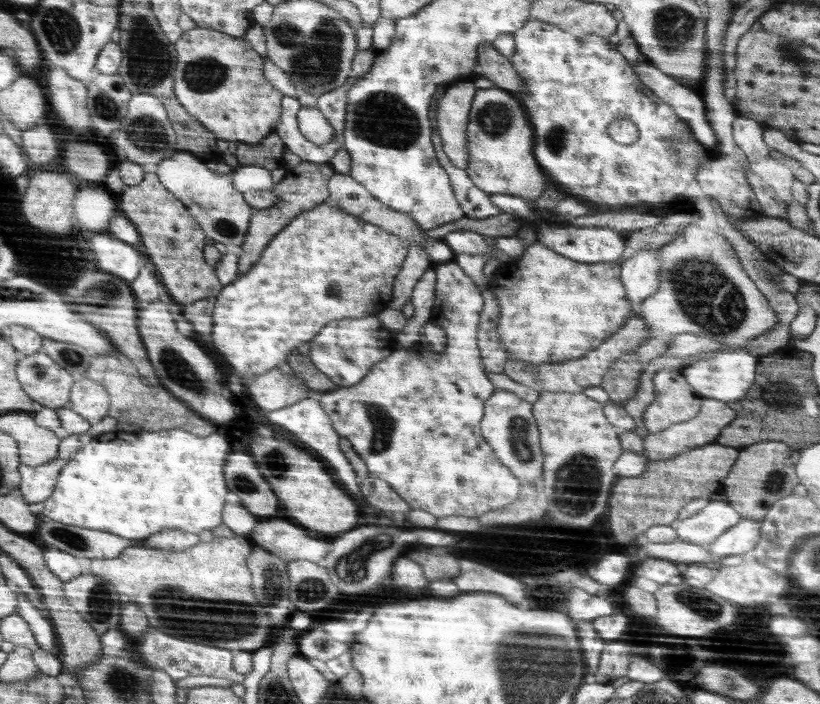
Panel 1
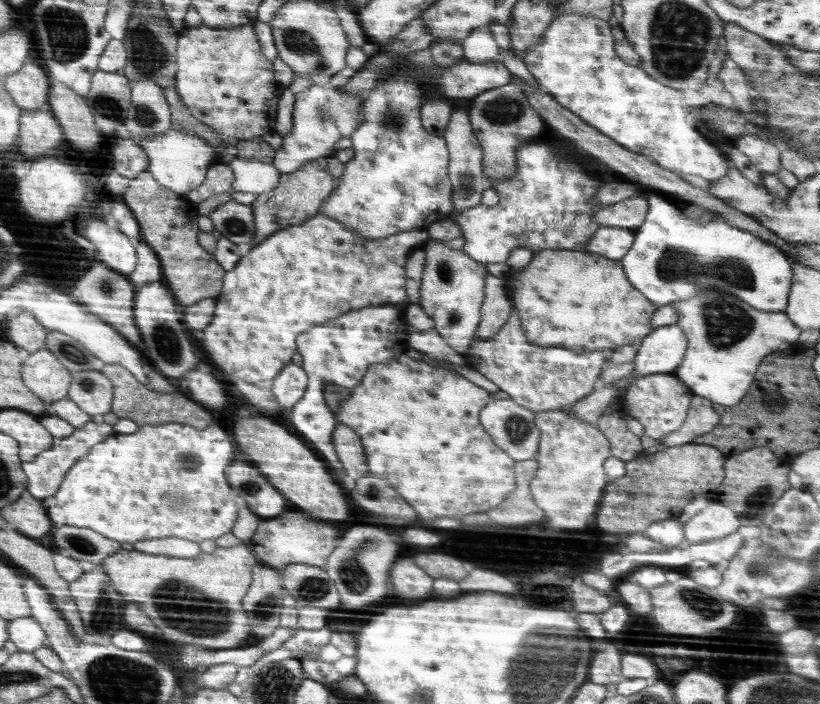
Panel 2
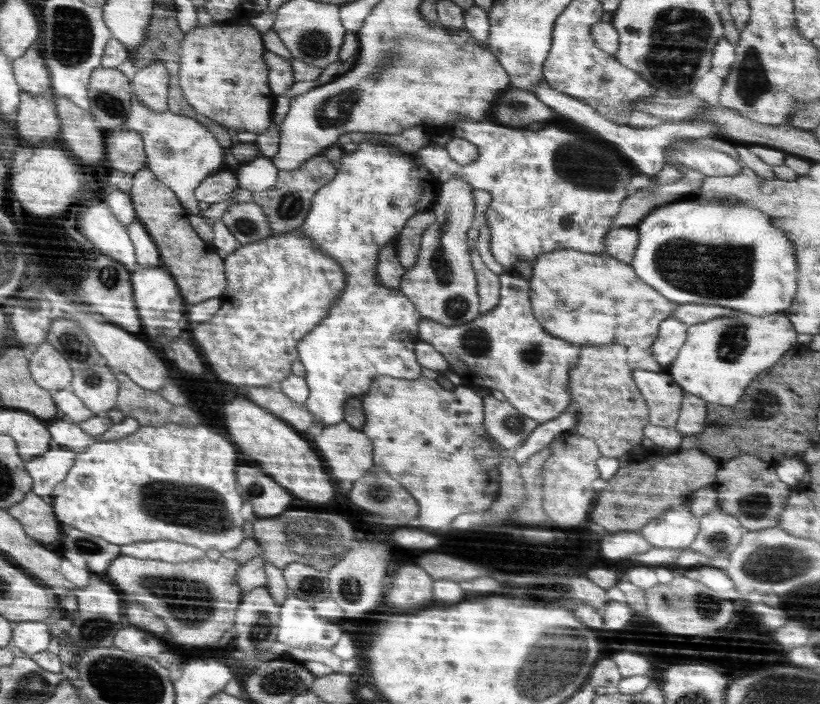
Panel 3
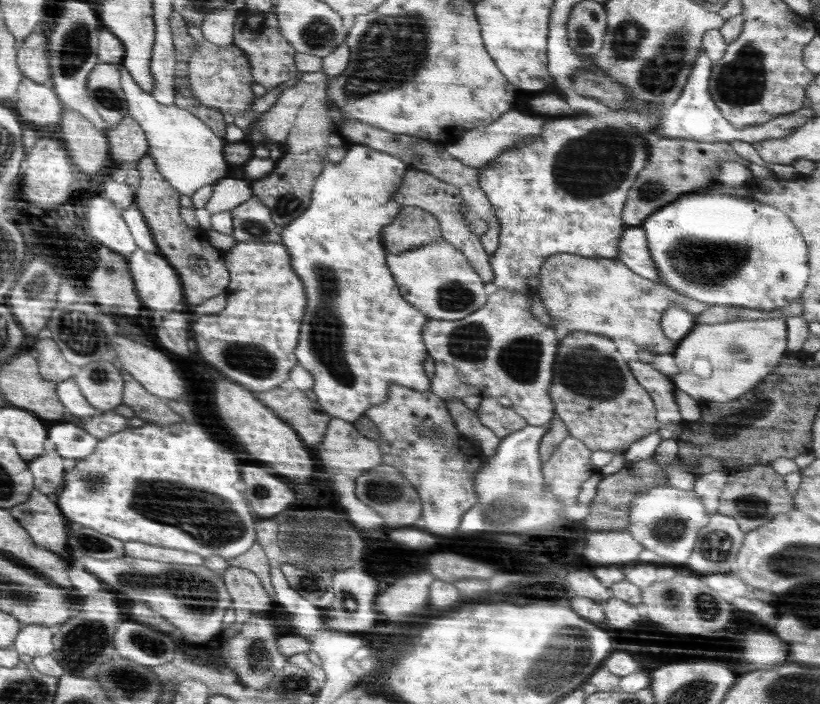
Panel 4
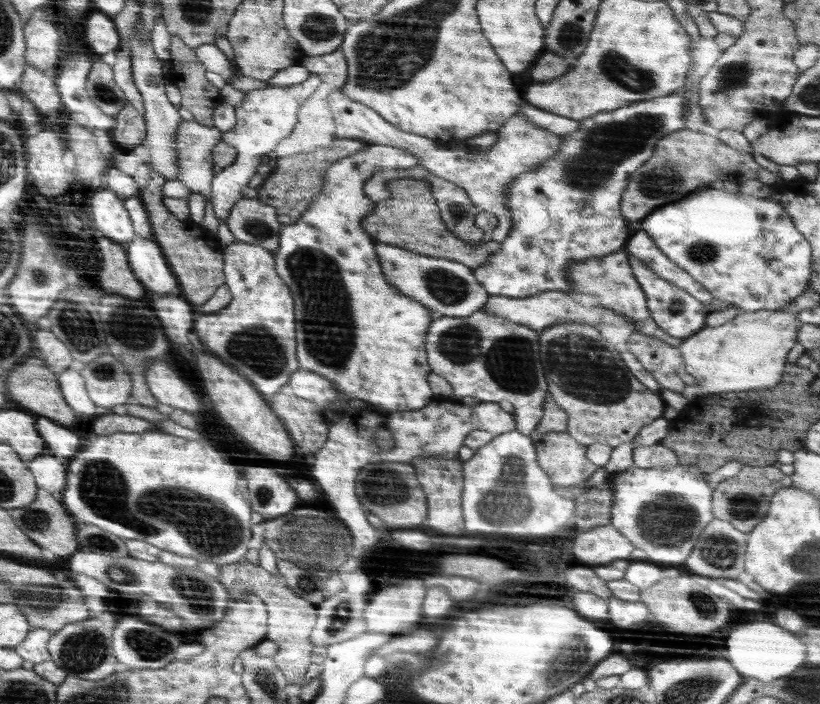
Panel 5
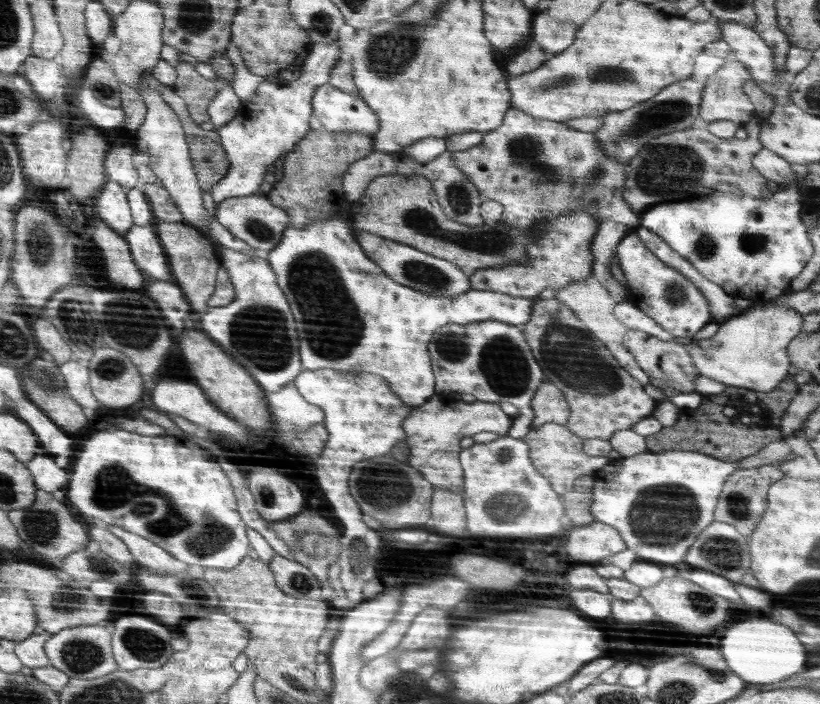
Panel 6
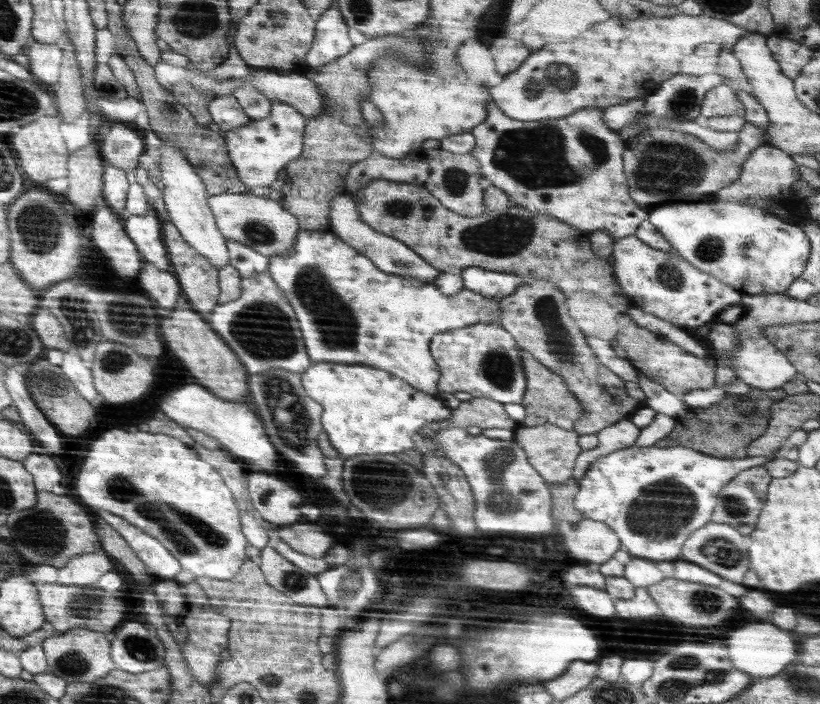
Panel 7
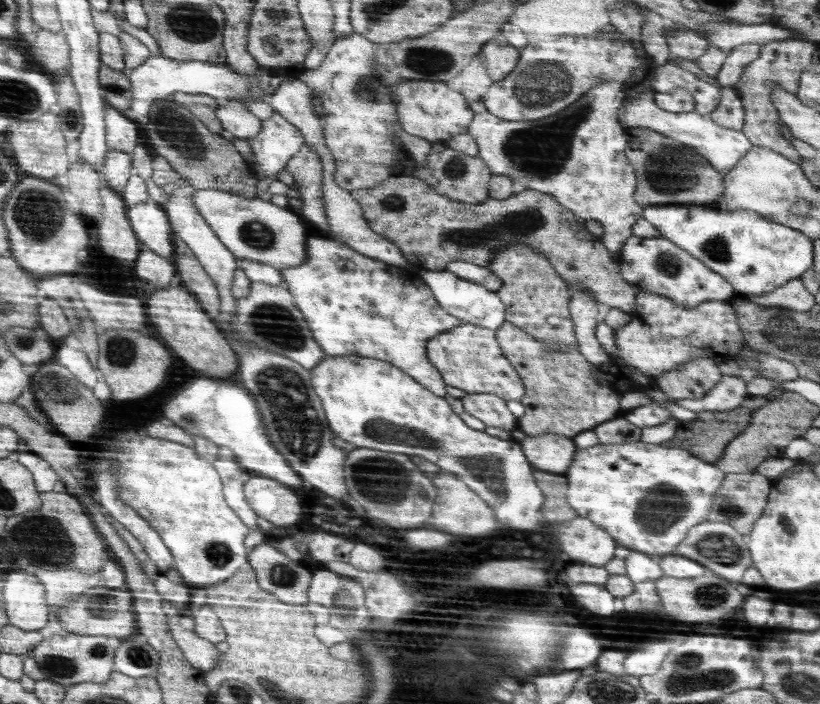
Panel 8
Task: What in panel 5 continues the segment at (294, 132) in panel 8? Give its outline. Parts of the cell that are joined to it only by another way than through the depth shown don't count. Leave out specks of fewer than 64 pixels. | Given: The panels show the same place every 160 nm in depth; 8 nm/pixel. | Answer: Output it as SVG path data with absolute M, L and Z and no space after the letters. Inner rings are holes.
M310 75L304 82L290 86L262 87L261 89L245 91L241 106L235 107L236 126L230 132L223 132L221 140L229 143L237 150L236 161L232 165L216 173L213 178L212 208L216 219L226 220L235 202L243 198L243 190L250 179L257 173L262 155L269 155L277 148L279 142L288 137L298 123L300 107L316 92L321 85L318 75Z

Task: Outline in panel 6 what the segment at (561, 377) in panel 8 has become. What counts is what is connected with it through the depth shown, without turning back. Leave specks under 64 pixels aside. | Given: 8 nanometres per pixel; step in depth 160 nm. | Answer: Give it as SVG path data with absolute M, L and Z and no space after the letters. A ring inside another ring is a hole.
M546 378L540 383L540 386L537 386L530 406L535 416L532 419L534 427L549 422L565 425L571 413L565 396L554 386L553 382Z

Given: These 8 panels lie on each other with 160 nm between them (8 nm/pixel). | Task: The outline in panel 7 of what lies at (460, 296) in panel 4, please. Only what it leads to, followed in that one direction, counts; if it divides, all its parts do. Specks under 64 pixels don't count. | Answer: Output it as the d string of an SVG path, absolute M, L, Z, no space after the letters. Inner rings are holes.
M344 194L332 200L332 212L329 214L332 224L328 229L343 239L357 251L370 258L378 267L378 270L385 271L387 274L394 274L405 279L418 279L426 284L433 284L437 276L442 274L432 263L426 262L414 251L412 247L406 246L401 239L392 238L390 235L382 234L381 231L374 230L368 223L364 222L357 209L357 203L352 194Z

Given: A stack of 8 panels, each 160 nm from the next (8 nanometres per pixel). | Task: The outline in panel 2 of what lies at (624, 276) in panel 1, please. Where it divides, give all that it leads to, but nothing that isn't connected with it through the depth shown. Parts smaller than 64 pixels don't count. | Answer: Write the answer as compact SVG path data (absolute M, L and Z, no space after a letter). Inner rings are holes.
M642 188L643 197L649 204L647 217L635 230L630 250L621 258L622 270L626 278L657 308L670 305L677 300L688 300L697 296L701 290L713 288L735 296L746 304L766 312L784 311L788 304L791 289L792 265L788 256L766 239L727 223L724 219L709 222L688 218L684 210L666 202L660 191Z

